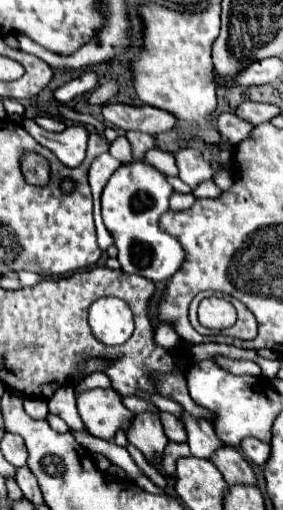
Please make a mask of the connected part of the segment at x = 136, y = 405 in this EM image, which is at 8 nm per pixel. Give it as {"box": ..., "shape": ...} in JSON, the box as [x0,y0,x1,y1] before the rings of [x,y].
{"box":[121,397,159,413],"shape":[[[123,397],[121,401],[123,401],[123,405],[125,405],[129,411],[133,411],[133,413],[139,413],[139,411],[155,411],[155,413],[159,413],[159,409],[157,409],[155,405],[147,403],[147,401],[143,401],[143,399],[137,399],[137,397]]]}

